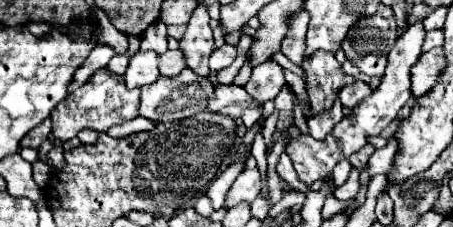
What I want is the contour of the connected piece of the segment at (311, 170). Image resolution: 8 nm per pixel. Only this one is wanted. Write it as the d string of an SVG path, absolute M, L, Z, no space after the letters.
M421 23L411 25L393 45L391 53L389 53L389 61L387 61L387 69L385 75L381 77L381 85L373 91L373 95L369 95L367 99L363 99L361 103L357 103L357 107L353 107L351 115L347 115L341 123L337 123L337 127L327 135L327 139L317 141L309 135L299 135L295 139L291 139L291 143L287 143L287 155L291 153L291 161L293 167L299 175L299 179L311 187L317 179L329 177L333 167L341 161L341 159L349 159L353 153L357 153L361 147L367 145L367 137L369 135L379 135L399 113L399 109L407 103L407 99L411 97L411 81L409 81L409 71L411 67L417 63L419 55L421 55L421 47L423 47L423 39L425 39L425 29Z

